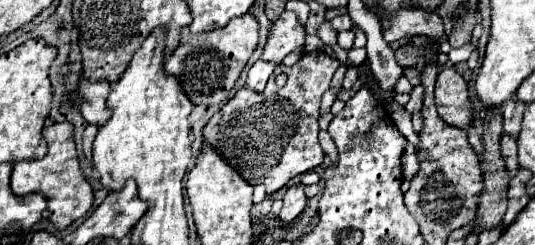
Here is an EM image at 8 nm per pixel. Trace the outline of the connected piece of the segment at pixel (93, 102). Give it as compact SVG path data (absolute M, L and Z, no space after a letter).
M81 80L79 82L79 86L77 86L77 94L81 96L79 112L89 124L101 126L101 124L105 124L105 120L109 120L111 112L105 106L109 90L111 90L111 84L105 80L99 80L99 82Z

